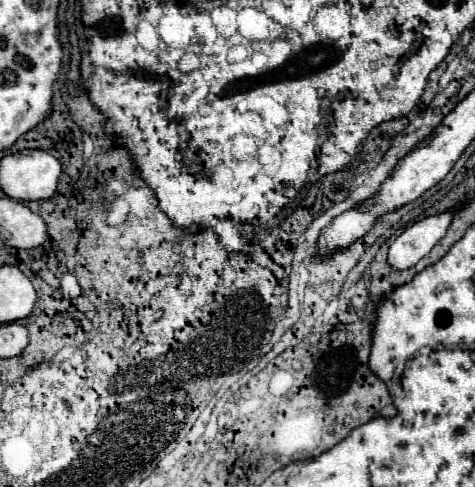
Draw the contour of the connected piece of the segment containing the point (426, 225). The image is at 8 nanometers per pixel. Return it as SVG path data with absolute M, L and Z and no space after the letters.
M451 208L405 228L405 232L389 248L389 264L397 270L415 266L447 234L455 214L457 208Z

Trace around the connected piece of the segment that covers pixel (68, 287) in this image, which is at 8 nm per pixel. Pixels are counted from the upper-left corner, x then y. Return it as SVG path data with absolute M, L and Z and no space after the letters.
M69 272L63 274L63 278L61 278L61 292L63 292L65 298L77 298L81 294L81 288L79 288L79 284L77 284L73 274L69 274Z

